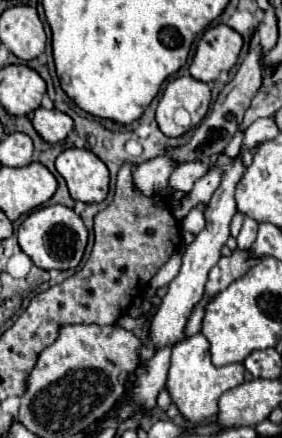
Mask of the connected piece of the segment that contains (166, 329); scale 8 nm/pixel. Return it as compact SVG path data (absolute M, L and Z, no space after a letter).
M234 158L232 168L224 174L224 178L222 178L218 190L214 192L212 200L206 204L206 212L204 212L206 228L186 248L178 276L168 284L168 292L162 298L160 306L156 308L156 312L150 320L148 340L154 348L166 348L166 344L182 342L182 328L186 328L186 316L190 316L190 312L194 312L194 304L198 304L198 300L202 300L204 286L206 286L206 280L208 280L208 272L220 260L220 248L230 238L230 220L236 214L234 188L238 184L238 180L242 178L242 174L244 174L244 166L242 166L240 158Z

